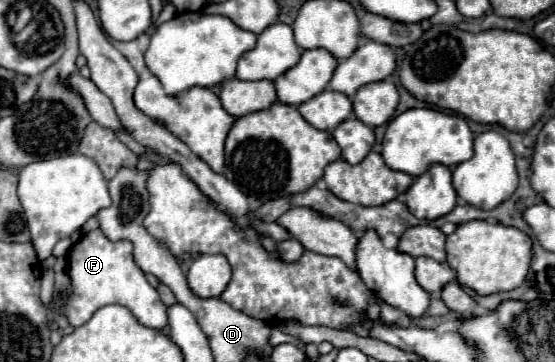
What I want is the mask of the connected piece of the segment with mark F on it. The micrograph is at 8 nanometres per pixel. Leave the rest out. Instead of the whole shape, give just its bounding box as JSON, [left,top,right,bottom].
[55,228,167,330]

